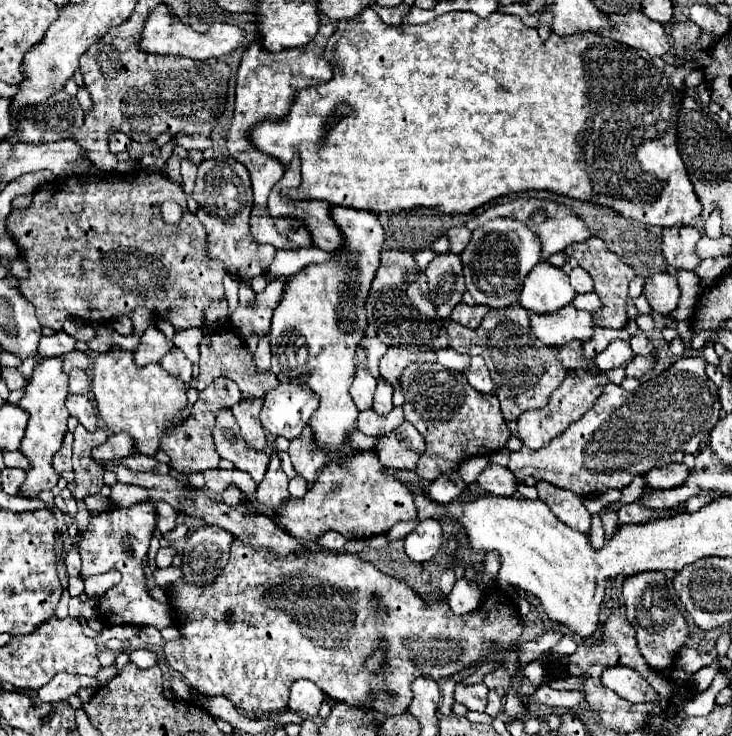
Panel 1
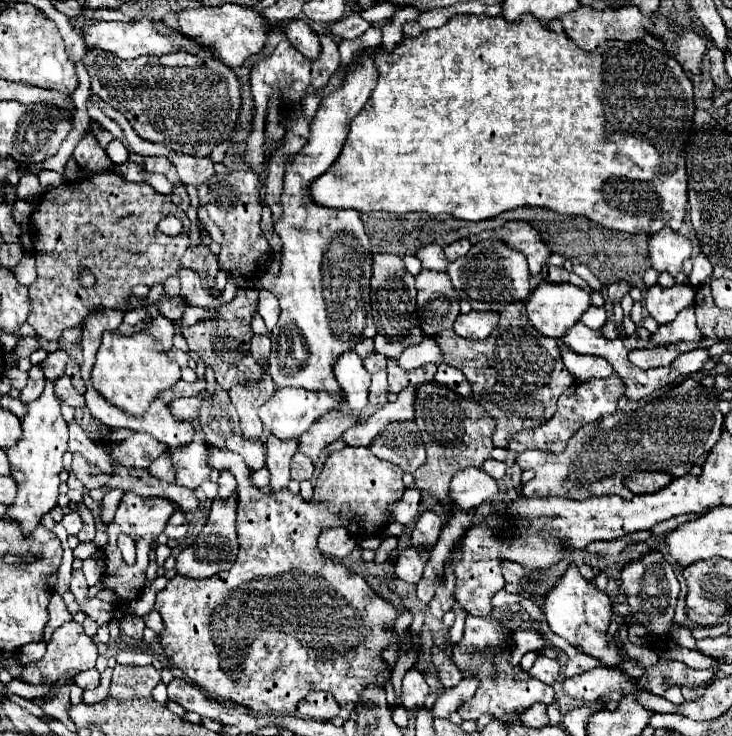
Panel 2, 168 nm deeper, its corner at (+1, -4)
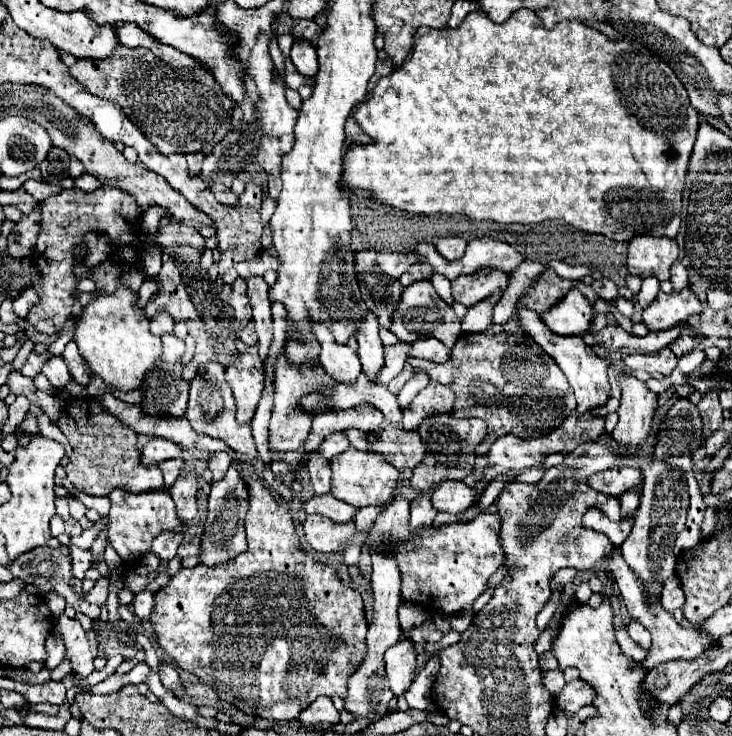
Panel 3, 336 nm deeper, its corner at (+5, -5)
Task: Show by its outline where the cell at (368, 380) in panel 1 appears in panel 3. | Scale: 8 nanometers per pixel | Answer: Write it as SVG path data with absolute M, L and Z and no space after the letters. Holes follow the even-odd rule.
M316 322L312 326L312 334L320 344L320 364L324 366L326 374L332 374L336 382L352 384L360 376L362 368L358 362L358 354L344 344L338 344L332 336L332 330L324 324Z

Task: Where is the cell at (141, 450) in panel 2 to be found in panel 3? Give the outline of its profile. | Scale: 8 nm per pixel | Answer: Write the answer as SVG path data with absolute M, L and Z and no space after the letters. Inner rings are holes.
M154 438L150 440L144 450L142 450L142 464L150 466L150 464L158 464L164 460L172 460L172 458L180 458L184 452L178 444L164 440L164 438Z

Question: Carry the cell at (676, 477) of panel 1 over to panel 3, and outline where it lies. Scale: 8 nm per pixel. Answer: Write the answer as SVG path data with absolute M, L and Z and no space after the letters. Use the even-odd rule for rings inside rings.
M610 468L588 476L590 488L610 496L620 496L622 492L640 486L640 482L642 482L642 472L638 468Z

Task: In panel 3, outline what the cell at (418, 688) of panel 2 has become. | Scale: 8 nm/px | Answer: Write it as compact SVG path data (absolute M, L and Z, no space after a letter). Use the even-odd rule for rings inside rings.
M402 634L402 640L386 650L384 662L390 690L394 692L394 696L402 696L416 678L418 662L418 652L414 650L414 642L408 638L408 634Z

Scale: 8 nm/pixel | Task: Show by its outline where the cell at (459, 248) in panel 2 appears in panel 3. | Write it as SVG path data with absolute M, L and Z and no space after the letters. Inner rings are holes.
M446 236L446 238L440 238L440 240L436 242L436 248L438 248L438 252L440 252L446 260L458 260L458 258L462 258L462 254L464 254L466 242L464 242L460 236Z

